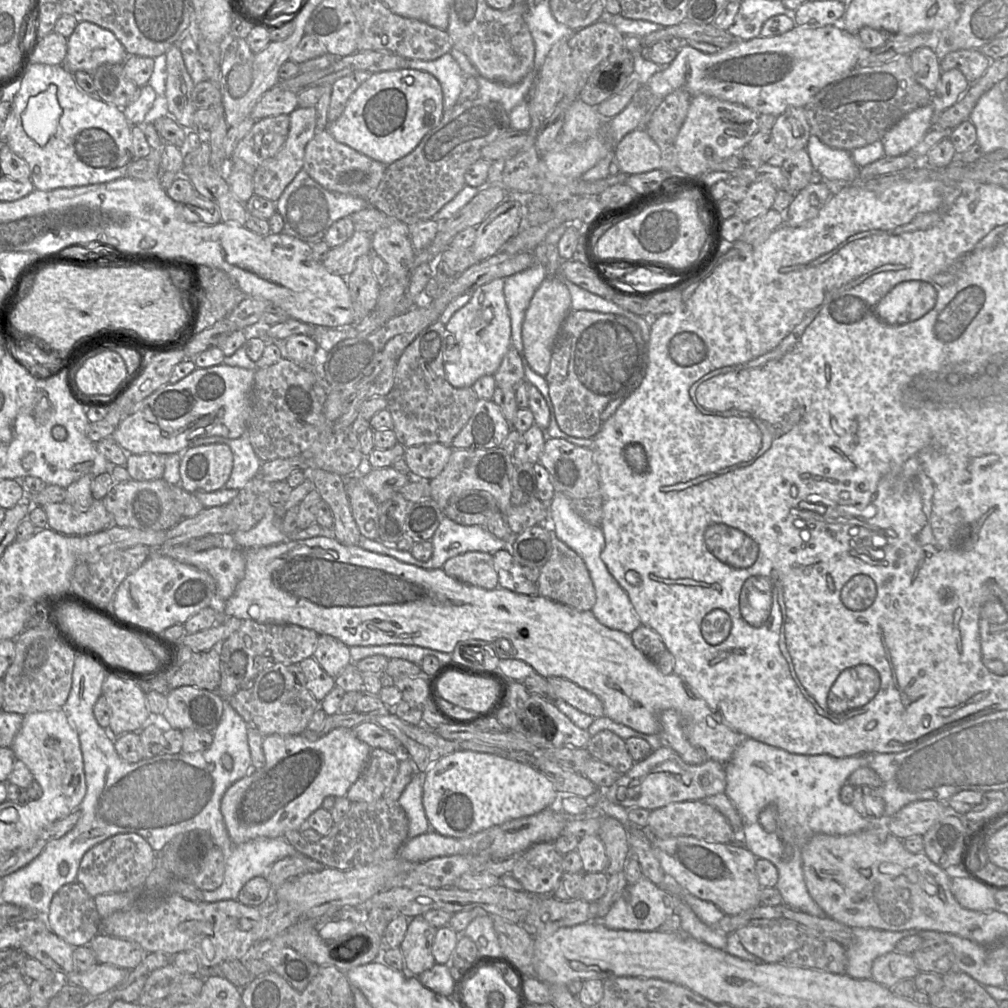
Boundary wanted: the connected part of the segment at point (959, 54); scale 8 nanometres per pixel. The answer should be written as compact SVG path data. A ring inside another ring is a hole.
M978 49L957 50L948 53L941 61L941 71L960 70L969 84L983 76L991 60Z

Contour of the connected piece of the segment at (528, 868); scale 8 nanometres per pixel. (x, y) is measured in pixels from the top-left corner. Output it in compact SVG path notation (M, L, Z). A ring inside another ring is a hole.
M554 842L537 843L524 852L510 874L520 882L524 891L536 895L551 895L565 873L563 858L564 856L557 851Z

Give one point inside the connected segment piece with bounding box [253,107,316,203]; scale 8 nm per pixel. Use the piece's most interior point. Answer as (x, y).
(270, 179)

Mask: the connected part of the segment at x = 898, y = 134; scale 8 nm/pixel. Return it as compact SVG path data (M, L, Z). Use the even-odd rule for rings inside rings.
M929 103L902 117L881 139L885 156L900 156L915 147L932 127L934 115L934 108Z

